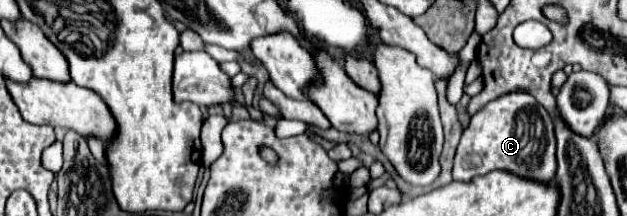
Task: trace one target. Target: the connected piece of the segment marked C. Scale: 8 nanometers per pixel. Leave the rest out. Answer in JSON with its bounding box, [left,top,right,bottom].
[453,94,555,182]

